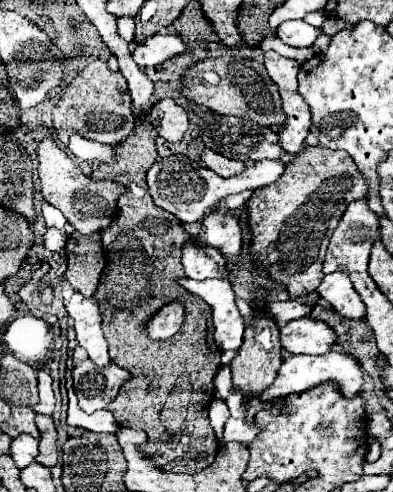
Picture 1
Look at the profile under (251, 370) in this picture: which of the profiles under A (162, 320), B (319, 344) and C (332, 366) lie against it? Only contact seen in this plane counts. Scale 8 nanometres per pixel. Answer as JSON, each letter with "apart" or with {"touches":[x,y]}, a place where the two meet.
{"A":"apart","B":{"touches":[280,341]},"C":{"touches":[274,379]}}

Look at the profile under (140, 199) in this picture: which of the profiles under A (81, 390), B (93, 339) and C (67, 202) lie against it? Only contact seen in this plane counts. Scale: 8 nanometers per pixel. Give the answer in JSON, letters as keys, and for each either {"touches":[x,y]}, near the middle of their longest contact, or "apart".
{"A":{"touches":[123,384]},"B":{"touches":[101,327]},"C":{"touches":[117,198]}}

